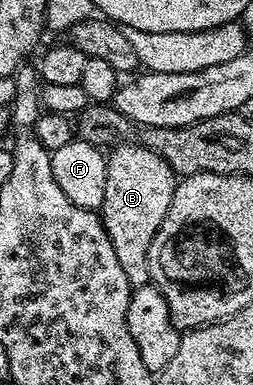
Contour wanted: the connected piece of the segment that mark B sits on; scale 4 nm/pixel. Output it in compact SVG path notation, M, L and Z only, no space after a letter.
M121 142L107 153L106 194L98 215L104 222L114 255L126 272L128 283L139 286L149 283L150 242L154 242L154 234L158 234L166 210L170 210L170 198L174 198L178 177L157 152L142 147L139 142L128 143Z

